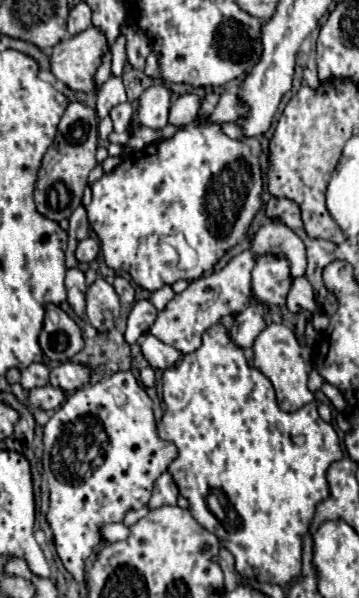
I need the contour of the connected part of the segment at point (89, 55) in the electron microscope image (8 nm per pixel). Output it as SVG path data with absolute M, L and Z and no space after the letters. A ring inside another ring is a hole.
M90 26L56 44L50 54L52 74L68 88L88 94L92 92L92 76L96 74L104 52L108 52L104 34L100 28Z

